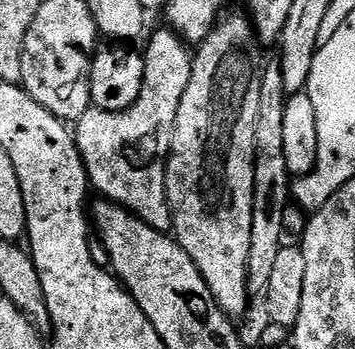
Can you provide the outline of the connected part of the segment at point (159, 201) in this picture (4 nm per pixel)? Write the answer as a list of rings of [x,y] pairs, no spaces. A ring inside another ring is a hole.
[[[169,29],[158,31],[144,50],[144,81],[138,100],[123,111],[91,109],[84,113],[84,117],[76,120],[76,142],[78,152],[82,155],[82,164],[86,166],[89,186],[93,190],[95,187],[101,198],[119,203],[157,231],[171,230],[170,206],[166,196],[166,157],[170,153],[170,135],[174,132],[180,97],[184,97],[184,89],[188,89],[193,64],[191,48],[182,36]]]

